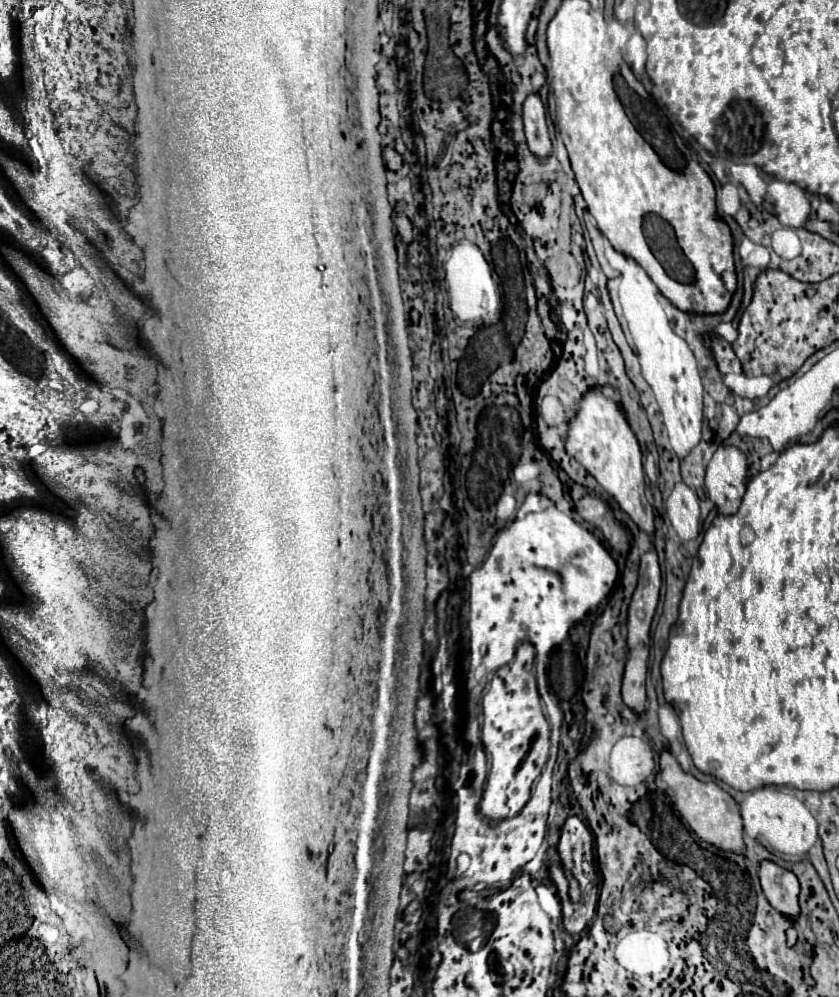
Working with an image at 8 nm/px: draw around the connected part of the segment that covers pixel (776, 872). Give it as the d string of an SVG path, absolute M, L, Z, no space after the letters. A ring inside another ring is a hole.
M763 861L761 863L761 887L767 897L767 901L787 919L795 921L801 915L799 909L799 879L795 873L779 867L773 861Z

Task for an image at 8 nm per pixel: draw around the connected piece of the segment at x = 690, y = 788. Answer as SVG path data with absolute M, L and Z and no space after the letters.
M669 751L661 753L661 769L655 777L657 787L661 787L673 801L673 805L677 807L677 811L681 813L683 821L689 823L689 827L695 831L695 835L703 841L707 841L709 845L721 849L721 851L731 851L737 855L743 855L747 845L743 839L743 819L739 813L739 803L727 793L723 791L717 783L703 783L697 781L693 775L685 773L675 757Z

